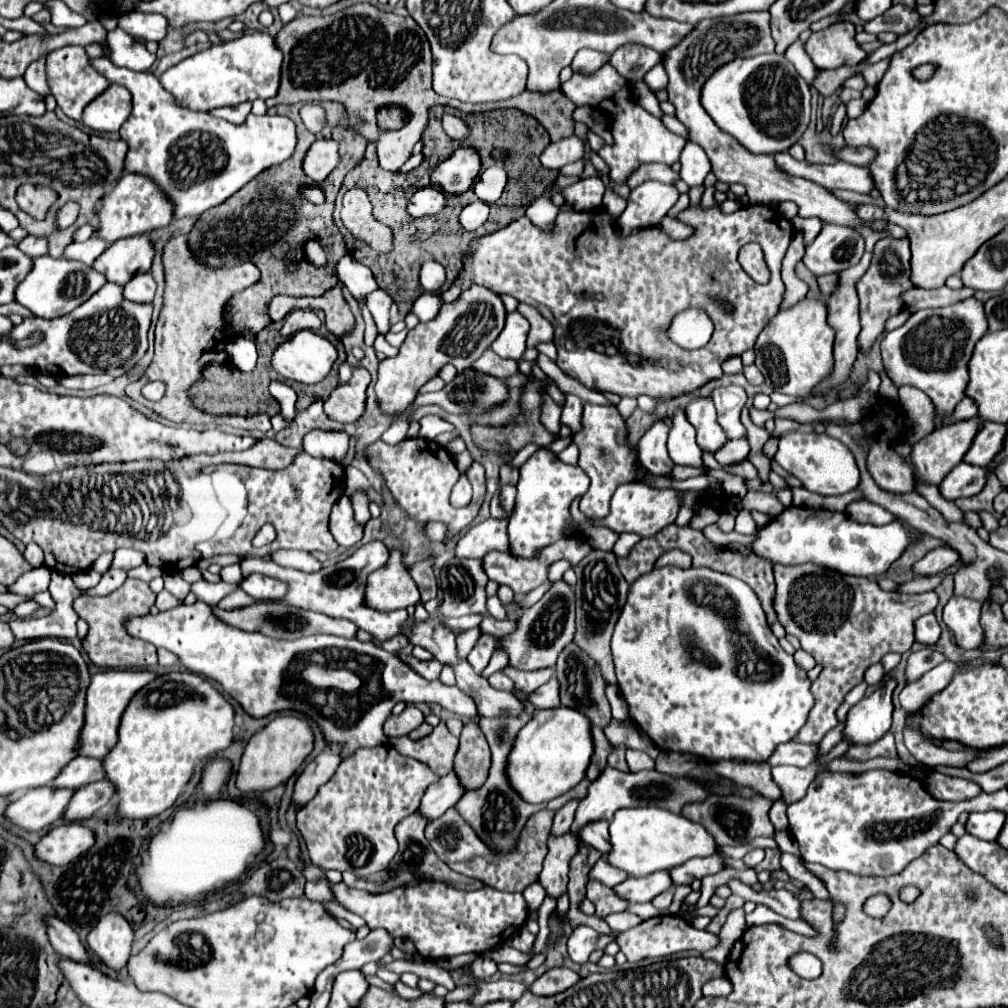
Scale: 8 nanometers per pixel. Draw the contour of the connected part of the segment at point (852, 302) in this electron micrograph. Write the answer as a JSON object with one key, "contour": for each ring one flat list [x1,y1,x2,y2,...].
{"contour":[[865,252,863,260,859,266,855,268,847,268,843,272,839,272,839,284,835,288,835,292,829,296,827,300,827,310,829,310,829,316,827,316,827,322,829,326,835,330,835,350,833,350,833,358,835,358,835,368,833,368,833,374,831,374,831,380,827,384,823,384,823,388,819,388,819,392,815,392,815,396,821,396,825,394,829,388,845,382,849,378,849,372,851,372,851,366,855,362,855,356,857,356,857,336,861,332,861,322,859,322,859,296,855,294,855,282,859,282,859,278,865,274,869,268,872,259,872,254]]}

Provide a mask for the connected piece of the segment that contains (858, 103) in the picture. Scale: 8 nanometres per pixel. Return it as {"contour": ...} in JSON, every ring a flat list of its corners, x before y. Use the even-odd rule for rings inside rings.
{"contour":[[863,98,847,102,847,118,857,118,857,116,861,116,861,114,865,112,865,108,867,108,867,102,865,102]]}

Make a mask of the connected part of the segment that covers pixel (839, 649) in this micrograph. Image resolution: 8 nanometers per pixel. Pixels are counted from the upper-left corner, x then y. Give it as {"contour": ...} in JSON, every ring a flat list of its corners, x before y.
{"contour":[[775,564,773,572,777,584,775,612,779,622,787,634,799,638,801,648,823,666,819,678,811,686,815,706,807,724,795,736,801,744,819,744,821,738,839,724,837,708,843,704,849,690,863,682,865,670,881,662,881,658,889,652,903,654,911,648,913,622,919,616,933,612,939,596,933,590,899,596,895,592,881,590,875,580,843,576,815,564]]}

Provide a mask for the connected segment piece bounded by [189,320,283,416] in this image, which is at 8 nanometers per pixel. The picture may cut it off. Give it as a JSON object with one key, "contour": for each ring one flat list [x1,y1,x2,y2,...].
{"contour":[[273,322,269,324,265,330,261,330,255,340,259,346,259,360,257,366,251,373,246,373,246,378,233,378,233,376,225,376,223,374,223,365,211,364,203,374,203,380,195,382,189,388,191,394,191,402,199,408,205,410,209,414,257,414,257,412,265,412,269,416,279,414,279,402,269,394,268,385,271,380,279,380,279,376,275,376,275,370,271,368,271,352,283,342,283,336,279,334,283,326,281,322]]}

